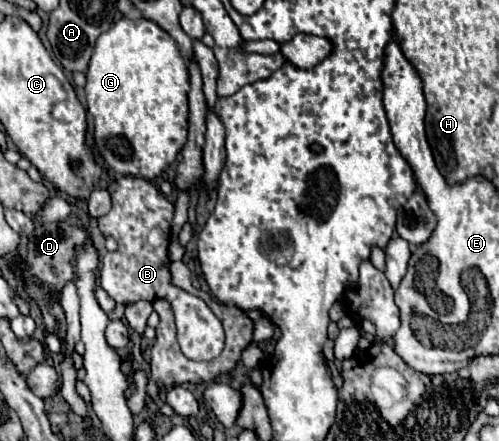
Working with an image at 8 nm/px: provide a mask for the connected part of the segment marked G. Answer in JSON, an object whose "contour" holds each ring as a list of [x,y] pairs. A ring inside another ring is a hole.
{"contour":[[[122,18],[108,32],[104,32],[94,48],[88,72],[86,72],[86,108],[94,118],[94,142],[104,162],[118,174],[134,174],[144,180],[160,176],[160,172],[172,164],[186,144],[188,126],[188,62],[182,56],[178,44],[156,22],[138,18]]]}

